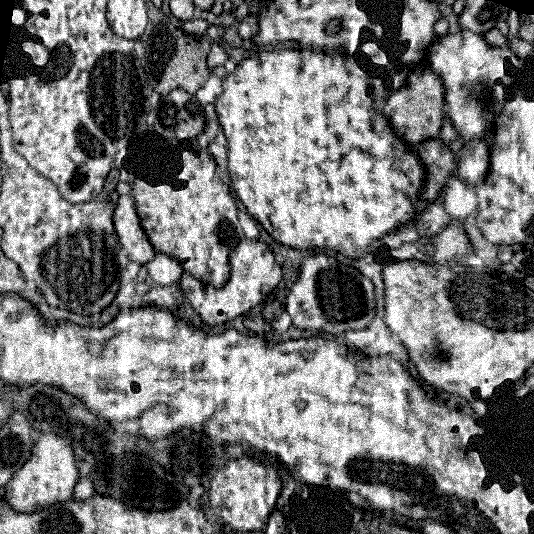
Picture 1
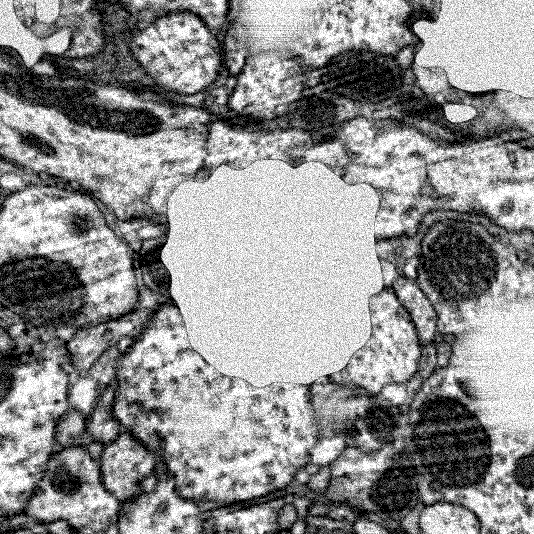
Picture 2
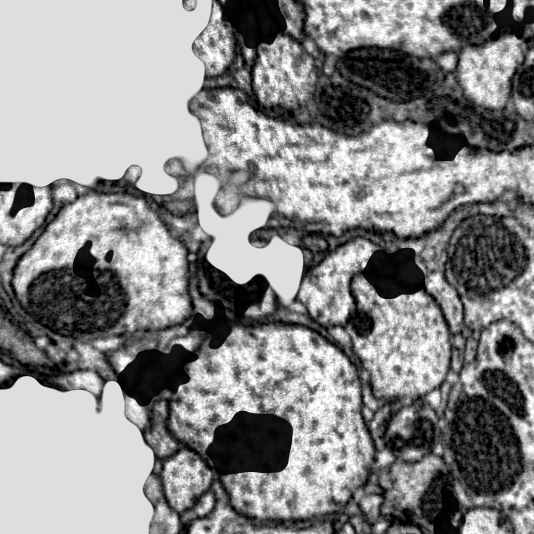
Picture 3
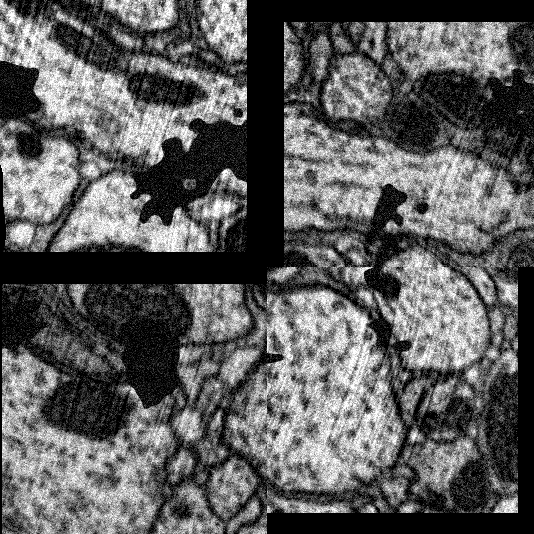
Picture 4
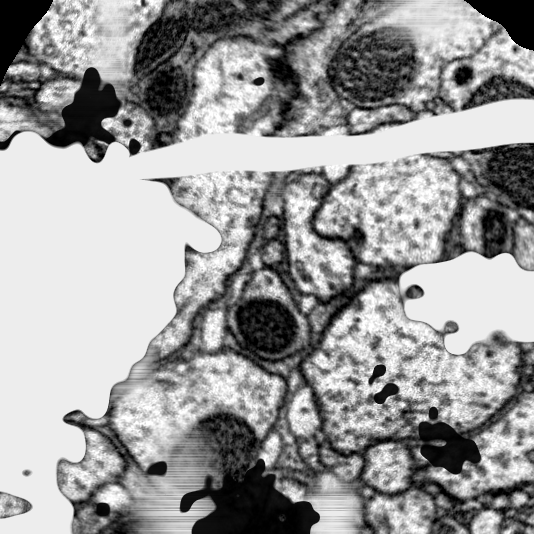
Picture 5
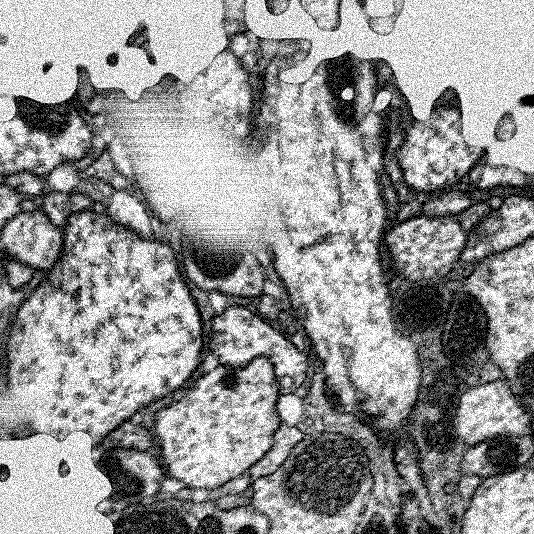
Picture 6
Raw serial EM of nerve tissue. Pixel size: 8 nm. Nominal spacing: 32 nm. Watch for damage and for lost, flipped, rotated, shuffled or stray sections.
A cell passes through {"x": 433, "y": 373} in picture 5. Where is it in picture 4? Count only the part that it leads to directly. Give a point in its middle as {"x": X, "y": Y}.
{"x": 310, "y": 377}

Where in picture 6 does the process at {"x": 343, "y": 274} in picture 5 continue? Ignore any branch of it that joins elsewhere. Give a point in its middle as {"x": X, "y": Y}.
{"x": 240, "y": 334}

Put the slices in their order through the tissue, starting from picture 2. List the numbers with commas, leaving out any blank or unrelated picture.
2, 1, 3, 4, 6, 5

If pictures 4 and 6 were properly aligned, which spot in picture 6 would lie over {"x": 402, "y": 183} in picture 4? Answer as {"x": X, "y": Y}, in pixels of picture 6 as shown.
{"x": 357, "y": 327}

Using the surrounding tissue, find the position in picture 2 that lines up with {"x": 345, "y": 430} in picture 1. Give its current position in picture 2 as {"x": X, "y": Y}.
{"x": 156, "y": 155}

